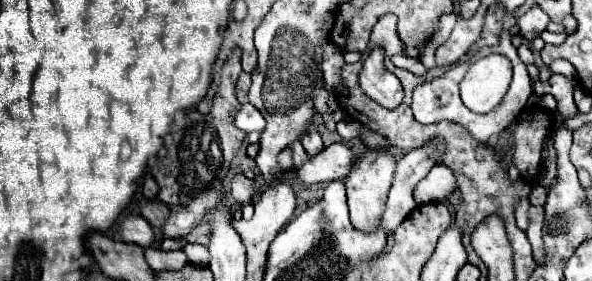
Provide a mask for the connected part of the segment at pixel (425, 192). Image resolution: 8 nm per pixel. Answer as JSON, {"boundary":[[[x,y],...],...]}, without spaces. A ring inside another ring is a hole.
{"boundary":[[[443,164],[433,166],[433,170],[413,188],[415,202],[421,204],[433,204],[433,202],[447,202],[447,198],[455,192],[457,178],[453,170],[449,170]]]}

